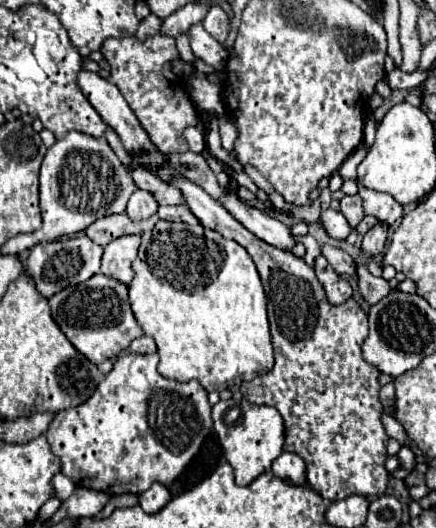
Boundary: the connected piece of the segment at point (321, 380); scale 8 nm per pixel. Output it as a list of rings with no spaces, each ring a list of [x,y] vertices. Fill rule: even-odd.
[[[85,68],[77,76],[77,84],[101,118],[117,130],[123,146],[129,152],[135,150],[135,162],[163,180],[169,178],[173,186],[181,188],[187,206],[205,228],[219,232],[223,238],[235,240],[253,258],[267,294],[275,366],[265,376],[243,382],[241,392],[243,398],[253,404],[265,404],[279,410],[285,422],[283,448],[305,460],[307,484],[327,502],[343,500],[353,494],[365,498],[385,494],[389,472],[383,464],[387,458],[385,446],[389,436],[381,424],[383,406],[379,402],[379,370],[367,364],[361,356],[361,344],[369,332],[367,312],[353,298],[341,306],[329,304],[313,268],[307,266],[303,258],[259,240],[217,200],[209,198],[205,190],[185,178],[177,178],[175,172],[165,166],[163,154],[153,146],[115,84]]]

